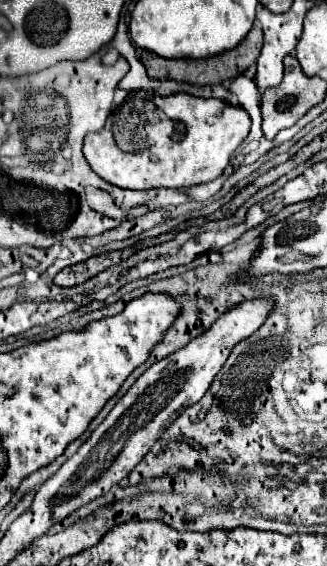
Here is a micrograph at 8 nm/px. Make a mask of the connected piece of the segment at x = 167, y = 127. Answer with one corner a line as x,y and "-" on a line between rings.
129,93
127,97
109,117
105,127
99,133
87,133
85,137
85,159
91,169
105,181
123,187
123,189
153,189
153,187
173,187
183,189
197,183
207,183
217,179
225,167
233,151
247,139
251,117
243,107
229,105
221,99
201,99
189,93
173,93
167,97
149,99
149,95

